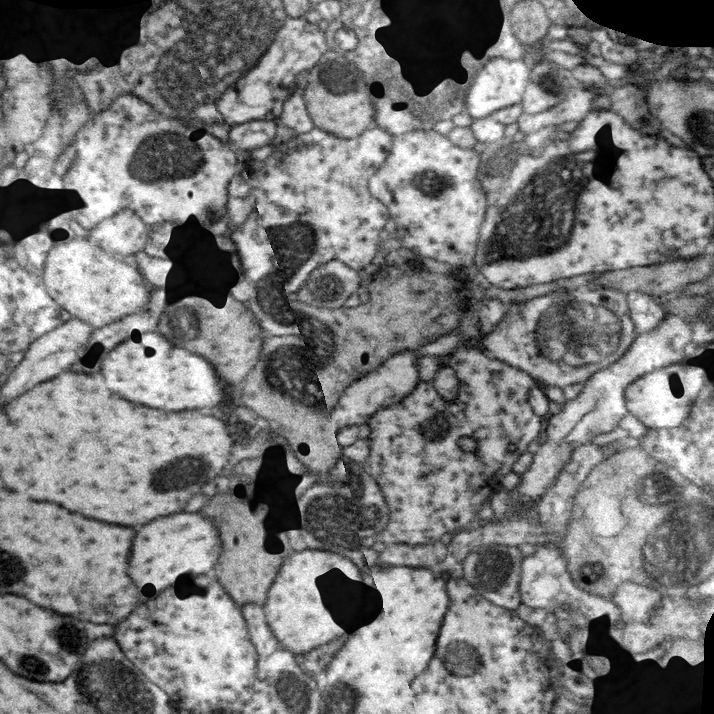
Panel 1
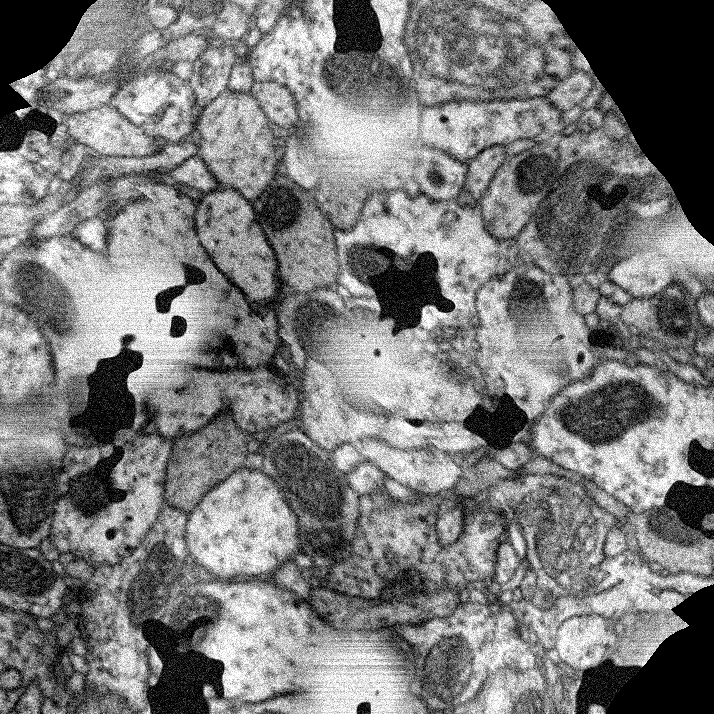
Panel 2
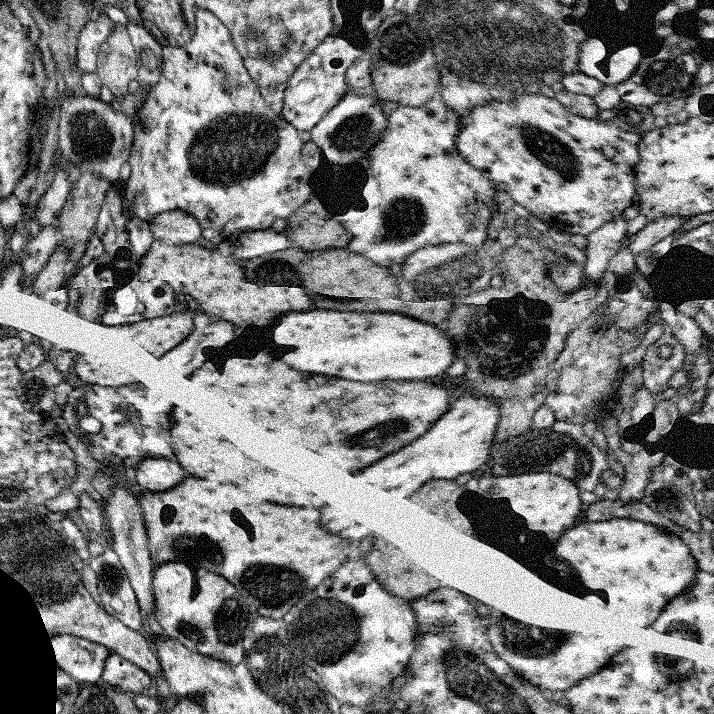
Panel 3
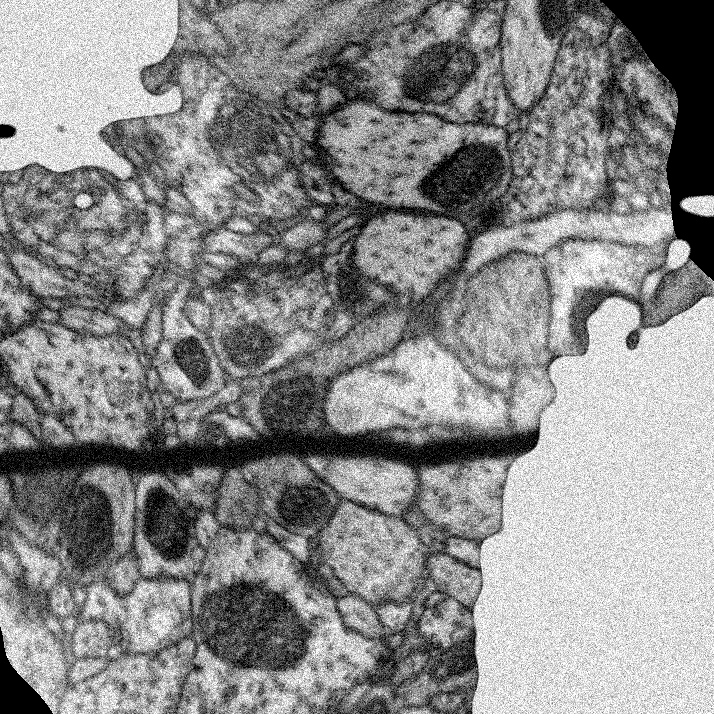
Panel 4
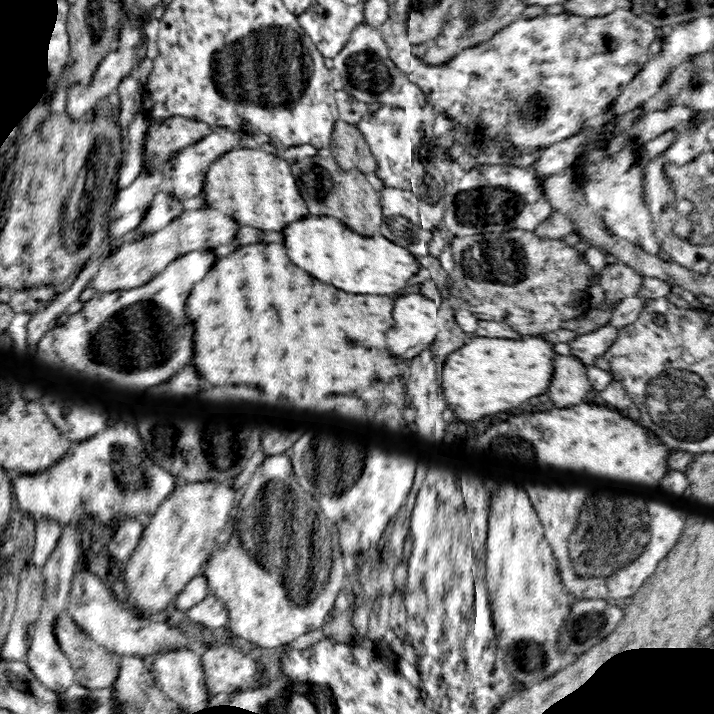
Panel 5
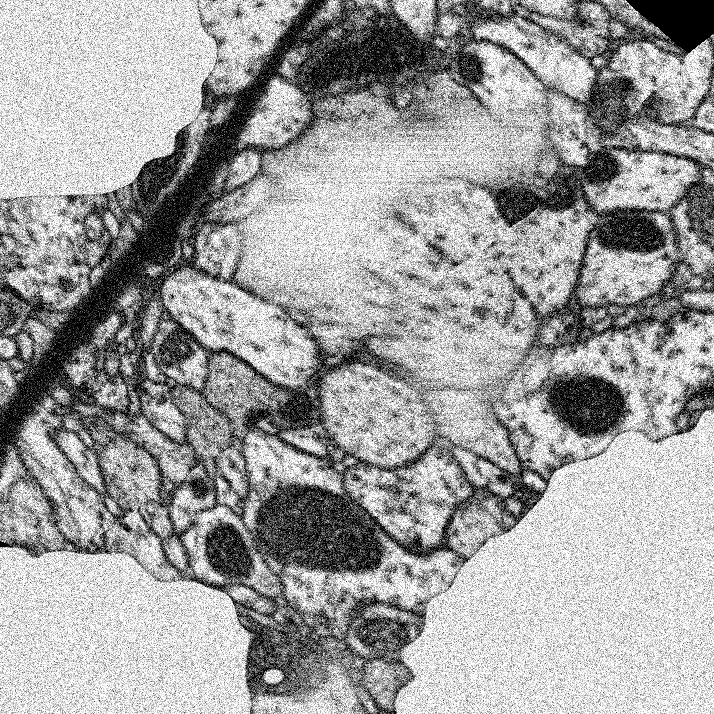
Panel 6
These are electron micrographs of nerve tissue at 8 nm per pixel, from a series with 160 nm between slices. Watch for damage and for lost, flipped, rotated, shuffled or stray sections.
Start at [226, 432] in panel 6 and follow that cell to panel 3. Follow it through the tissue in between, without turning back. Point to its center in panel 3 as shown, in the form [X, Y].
[310, 227]

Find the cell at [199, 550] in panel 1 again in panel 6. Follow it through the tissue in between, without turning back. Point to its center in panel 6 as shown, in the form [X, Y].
[221, 250]

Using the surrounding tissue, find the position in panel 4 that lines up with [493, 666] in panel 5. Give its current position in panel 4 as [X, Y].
[571, 31]

